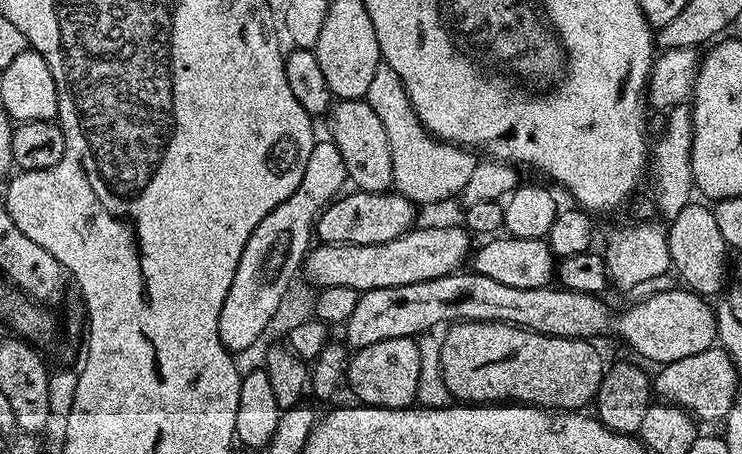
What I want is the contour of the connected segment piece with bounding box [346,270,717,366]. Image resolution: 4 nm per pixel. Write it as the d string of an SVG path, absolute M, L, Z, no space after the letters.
M461 270L430 282L414 282L410 286L379 288L360 293L358 306L354 306L354 314L350 314L346 325L346 331L348 331L346 344L349 349L355 350L374 346L374 342L386 342L386 338L406 338L407 336L415 338L421 332L439 329L439 324L451 326L462 320L502 322L547 336L597 338L596 336L604 336L607 332L617 332L641 356L639 357L641 361L653 360L656 366L663 366L670 362L678 362L678 358L690 358L690 354L702 354L702 350L713 347L717 343L715 307L699 293L684 286L679 287L672 288L669 292L656 292L653 296L630 305L625 312L620 312L615 316L600 301L602 299L599 295L572 292L561 286L547 288L506 286L503 282L494 282L494 278L486 278L474 270Z

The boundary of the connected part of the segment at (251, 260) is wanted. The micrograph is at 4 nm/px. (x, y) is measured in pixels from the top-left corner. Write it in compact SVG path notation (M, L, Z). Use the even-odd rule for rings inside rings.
M319 139L312 145L298 190L262 218L242 250L219 319L219 337L229 352L235 354L244 350L262 334L284 292L293 285L294 276L298 276L303 267L312 246L316 217L343 191L341 188L347 180L345 162L338 148L331 139Z

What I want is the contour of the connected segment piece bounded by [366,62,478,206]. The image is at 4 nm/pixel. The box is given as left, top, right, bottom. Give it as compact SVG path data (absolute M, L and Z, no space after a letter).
M389 64L376 67L374 79L366 97L368 104L382 118L386 138L390 138L390 158L394 166L392 183L395 191L417 206L436 204L439 200L459 197L470 178L476 173L478 160L469 149L436 139L424 131L424 126L412 109L404 83L394 74Z

